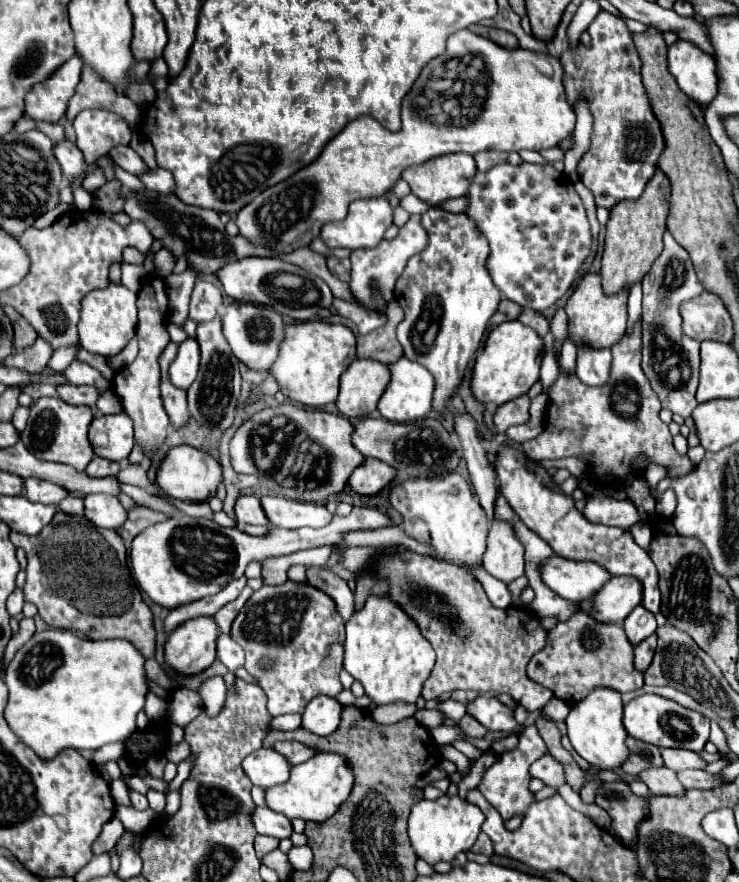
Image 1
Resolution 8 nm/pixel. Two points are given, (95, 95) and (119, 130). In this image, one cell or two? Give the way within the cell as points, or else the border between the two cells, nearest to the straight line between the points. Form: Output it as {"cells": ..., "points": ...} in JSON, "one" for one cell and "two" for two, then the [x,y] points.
{"cells":"two","points":[[75,142],[76,135],[73,129],[73,121],[79,113],[86,110],[102,109],[118,113],[127,122],[127,125],[134,129]]}

